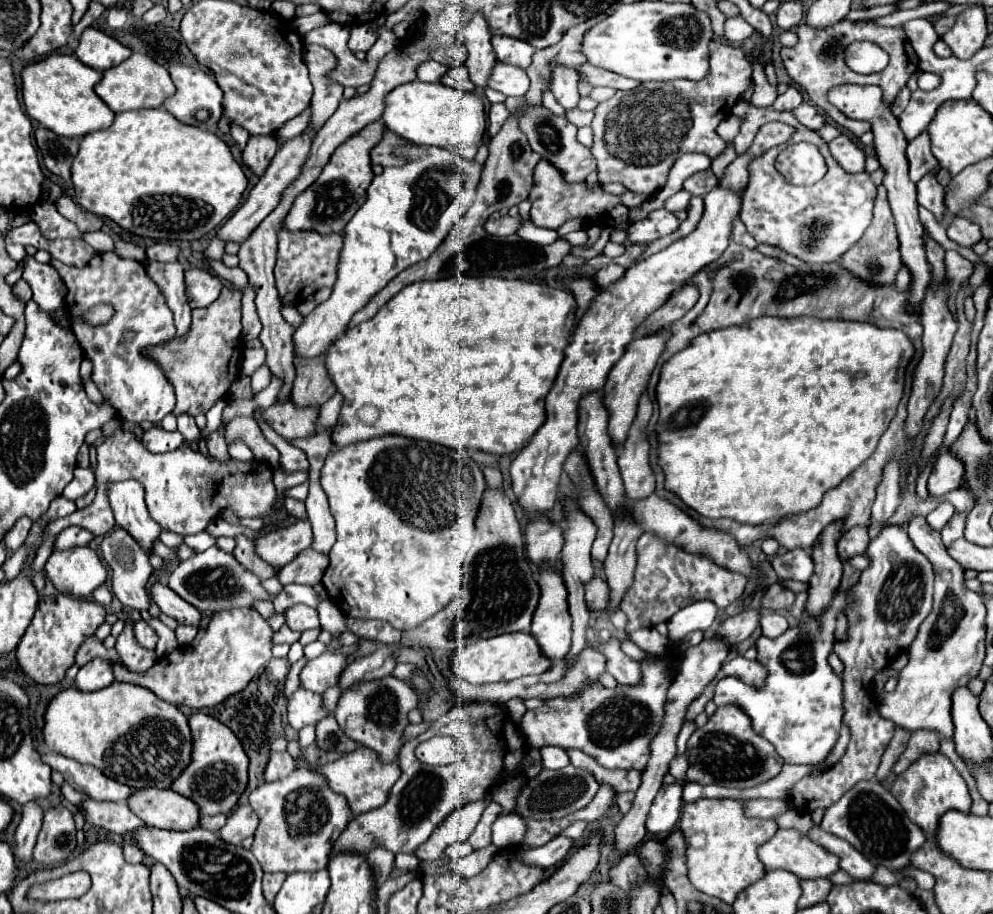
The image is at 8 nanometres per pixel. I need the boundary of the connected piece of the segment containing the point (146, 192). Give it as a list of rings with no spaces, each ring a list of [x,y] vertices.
[[[142,109],[142,111],[126,111],[126,113],[118,113],[114,117],[114,123],[108,129],[102,131],[94,131],[88,133],[84,137],[80,137],[80,149],[78,155],[74,157],[72,163],[72,183],[74,183],[74,191],[76,191],[76,203],[94,213],[94,215],[102,215],[112,219],[114,223],[118,223],[122,229],[140,235],[140,237],[152,237],[152,239],[160,239],[160,241],[192,241],[192,239],[200,239],[204,237],[208,231],[212,231],[216,225],[220,225],[240,203],[240,197],[248,185],[248,179],[242,171],[242,167],[234,161],[228,145],[224,141],[220,141],[214,133],[204,131],[200,127],[192,127],[192,125],[184,125],[178,119],[170,117],[170,113],[166,113],[166,109]]]

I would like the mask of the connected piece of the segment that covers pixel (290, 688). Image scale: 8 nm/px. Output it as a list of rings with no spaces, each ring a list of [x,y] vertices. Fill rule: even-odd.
[[[302,657],[300,661],[296,661],[292,667],[290,667],[290,673],[288,673],[288,677],[286,677],[286,687],[284,687],[284,695],[288,700],[290,695],[294,693],[294,689],[300,685],[300,671],[304,669],[304,665],[306,665],[306,657]]]

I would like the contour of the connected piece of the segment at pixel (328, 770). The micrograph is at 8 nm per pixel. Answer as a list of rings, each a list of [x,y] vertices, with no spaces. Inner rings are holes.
[[[296,741],[288,743],[288,753],[294,757],[294,761],[298,761],[298,769],[308,769],[312,773],[320,773],[324,777],[326,785],[334,793],[346,797],[346,801],[348,801],[354,815],[360,815],[360,813],[366,813],[366,811],[372,811],[372,809],[384,805],[386,803],[386,793],[390,791],[390,785],[394,785],[394,781],[398,779],[398,763],[388,763],[388,765],[380,763],[376,759],[374,751],[370,751],[366,747],[358,747],[356,751],[346,753],[340,759],[336,759],[328,765],[322,765],[322,767],[312,765],[308,761],[302,761],[300,759],[300,747],[298,747]]]

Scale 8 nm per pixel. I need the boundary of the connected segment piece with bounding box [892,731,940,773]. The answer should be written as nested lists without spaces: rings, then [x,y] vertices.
[[[916,731],[912,733],[906,751],[900,755],[900,759],[894,765],[894,773],[904,773],[918,757],[922,757],[924,753],[936,753],[940,745],[940,737],[932,731]]]

